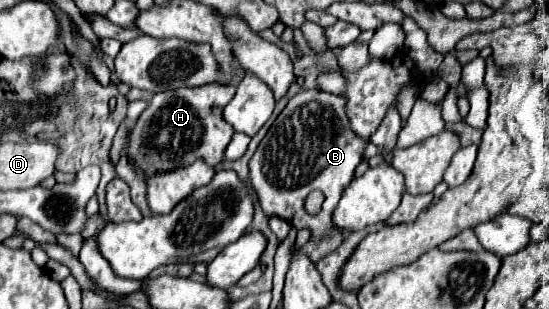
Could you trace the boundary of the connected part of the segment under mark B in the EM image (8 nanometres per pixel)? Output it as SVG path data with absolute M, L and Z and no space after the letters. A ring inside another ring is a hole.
M301 90L277 116L249 160L249 180L263 212L287 220L297 230L311 230L311 240L315 242L339 230L333 222L333 210L337 208L343 188L353 180L355 168L365 160L363 152L369 144L367 138L363 140L351 130L345 104L345 96L323 90ZM311 190L321 190L325 194L323 208L317 216L309 216L303 208Z

